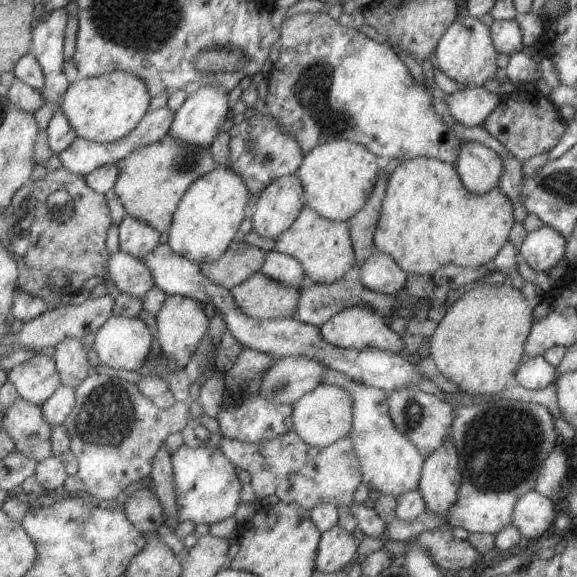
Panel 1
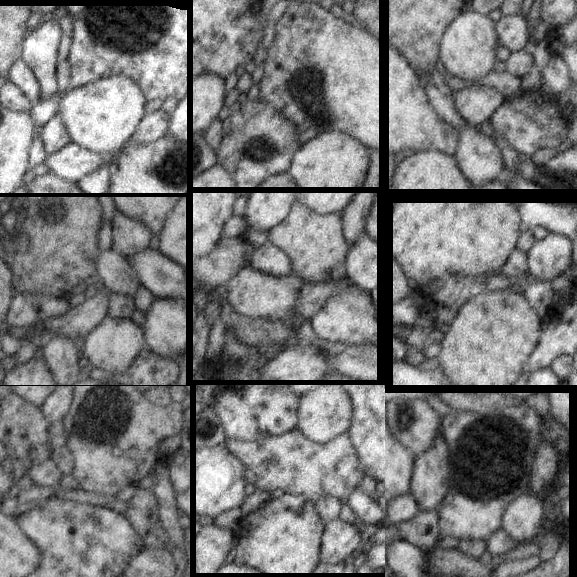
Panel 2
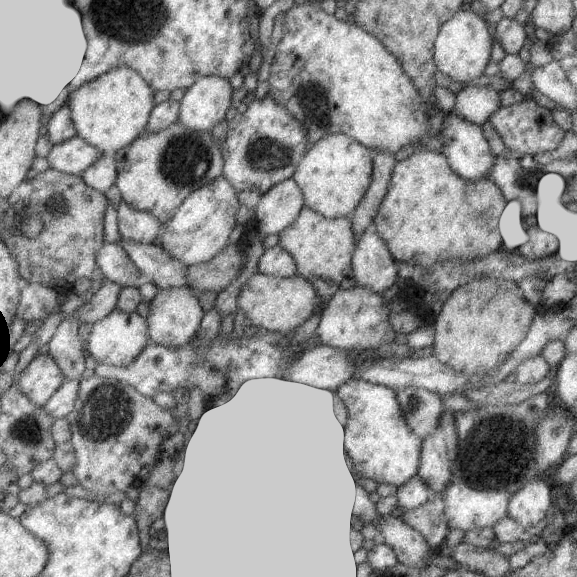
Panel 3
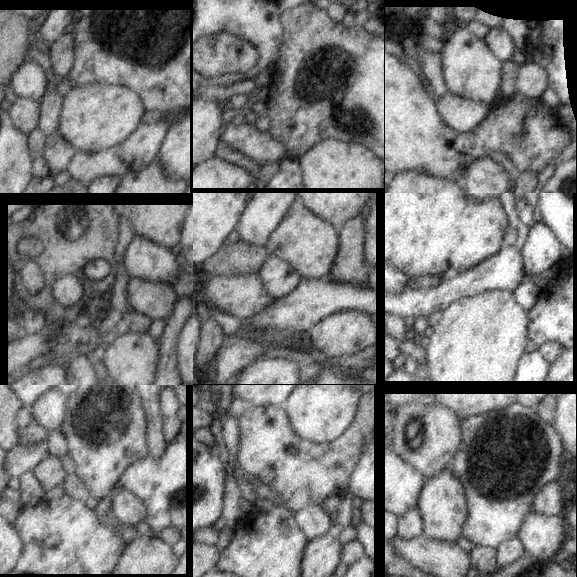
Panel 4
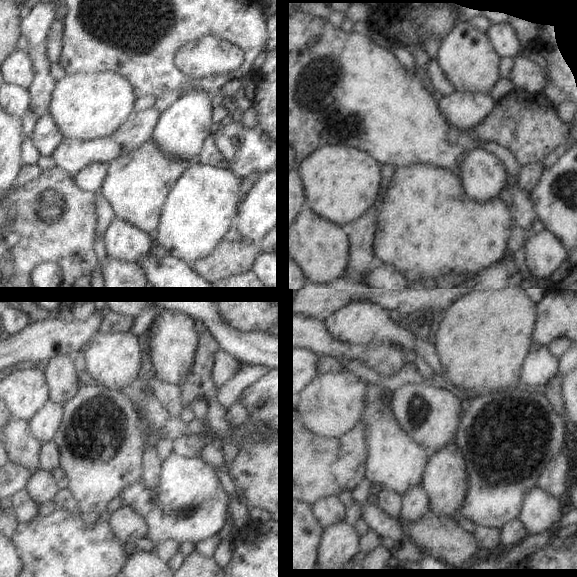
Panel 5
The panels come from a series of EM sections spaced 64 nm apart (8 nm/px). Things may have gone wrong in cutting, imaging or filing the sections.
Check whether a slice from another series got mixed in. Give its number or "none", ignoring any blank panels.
none

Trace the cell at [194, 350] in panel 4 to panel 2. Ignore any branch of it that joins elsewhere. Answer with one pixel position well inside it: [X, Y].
[171, 323]

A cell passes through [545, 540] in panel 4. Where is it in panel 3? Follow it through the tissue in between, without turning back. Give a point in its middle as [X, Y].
[529, 506]

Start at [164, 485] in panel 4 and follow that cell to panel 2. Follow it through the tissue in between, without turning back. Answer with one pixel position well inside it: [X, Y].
[213, 480]

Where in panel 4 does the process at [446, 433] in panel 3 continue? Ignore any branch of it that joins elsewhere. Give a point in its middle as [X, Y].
[443, 505]

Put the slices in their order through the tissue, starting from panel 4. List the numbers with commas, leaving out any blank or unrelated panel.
4, 5, 1, 2, 3

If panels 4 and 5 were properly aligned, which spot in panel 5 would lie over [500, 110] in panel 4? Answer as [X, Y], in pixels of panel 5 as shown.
[501, 106]

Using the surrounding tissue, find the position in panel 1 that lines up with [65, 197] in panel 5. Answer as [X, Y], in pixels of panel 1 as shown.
[78, 199]

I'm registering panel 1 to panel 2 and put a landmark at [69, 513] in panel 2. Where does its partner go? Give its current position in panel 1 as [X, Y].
[72, 513]

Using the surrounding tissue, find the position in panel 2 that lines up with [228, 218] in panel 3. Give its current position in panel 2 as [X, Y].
[220, 213]

